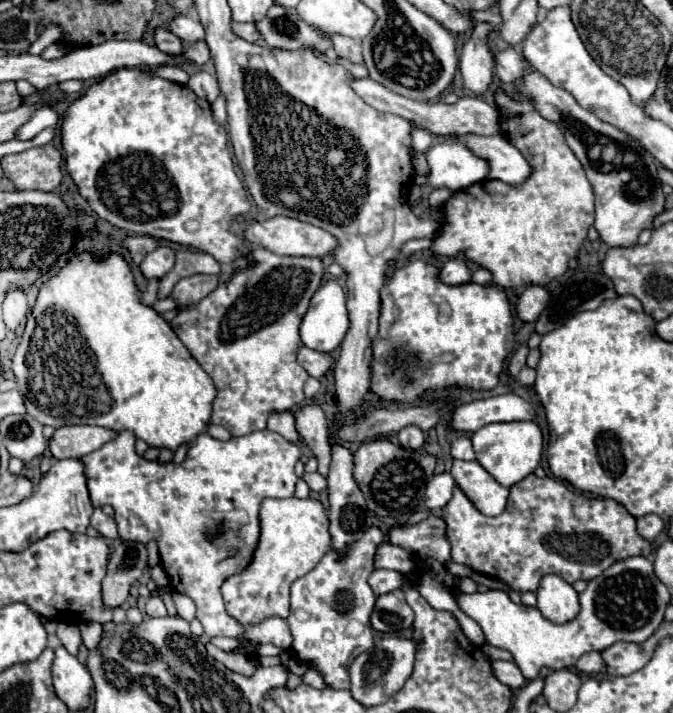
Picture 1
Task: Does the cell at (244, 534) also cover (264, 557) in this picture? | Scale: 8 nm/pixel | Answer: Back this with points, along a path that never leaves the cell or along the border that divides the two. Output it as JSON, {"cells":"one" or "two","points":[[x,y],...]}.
{"cells":"two","points":[[230,578],[237,575],[237,572],[244,571],[253,561],[253,552],[256,552],[257,540],[259,540],[261,533],[260,509],[264,500]]}

